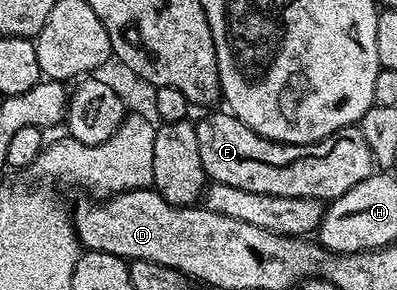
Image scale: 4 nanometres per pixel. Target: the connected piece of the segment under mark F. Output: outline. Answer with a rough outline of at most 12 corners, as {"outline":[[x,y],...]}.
{"outline":[[226,110],[194,121],[208,181],[330,202],[377,165],[357,126],[273,142]]}

